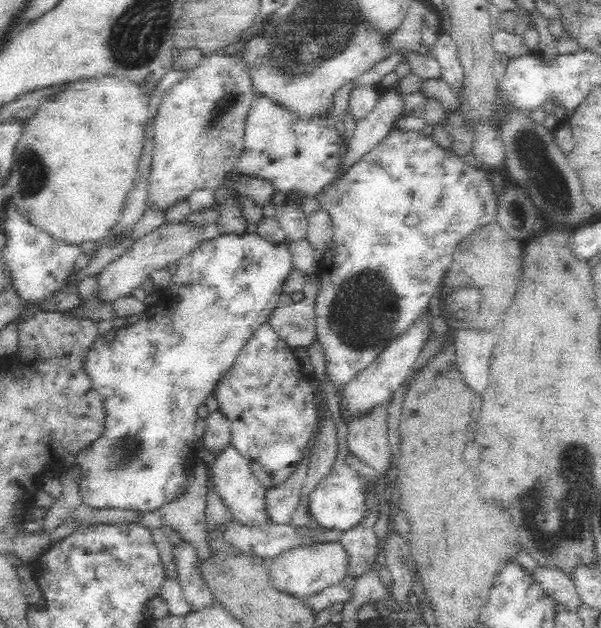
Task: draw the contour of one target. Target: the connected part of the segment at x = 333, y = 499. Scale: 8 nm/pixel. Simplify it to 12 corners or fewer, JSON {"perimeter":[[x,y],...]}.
{"perimeter":[[337,457],[310,496],[323,529],[372,514],[361,475]]}

